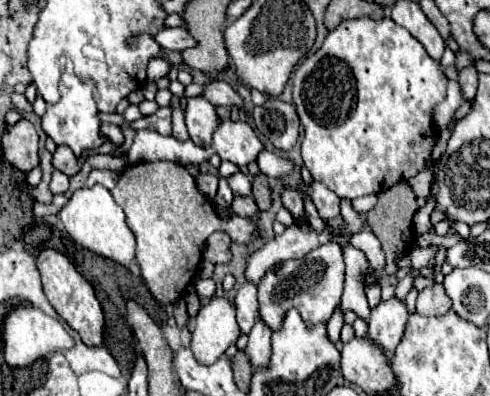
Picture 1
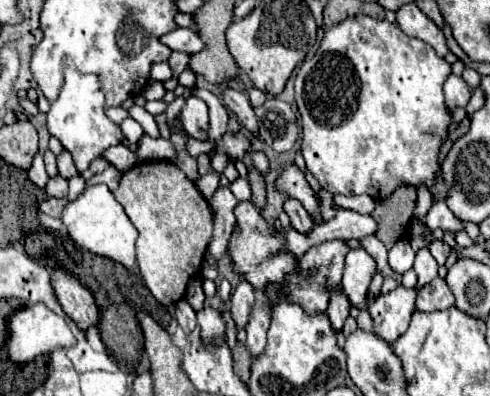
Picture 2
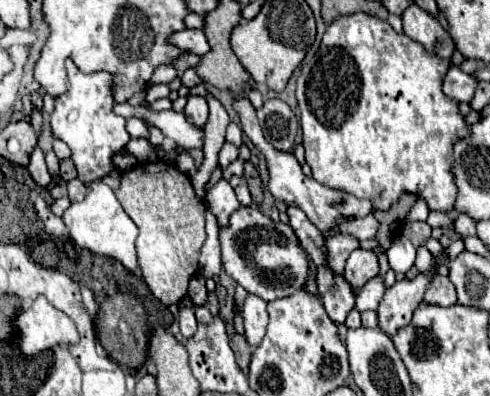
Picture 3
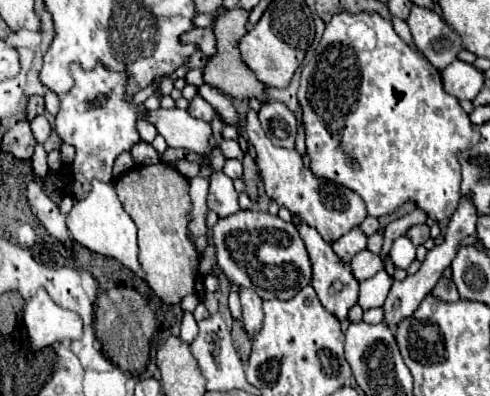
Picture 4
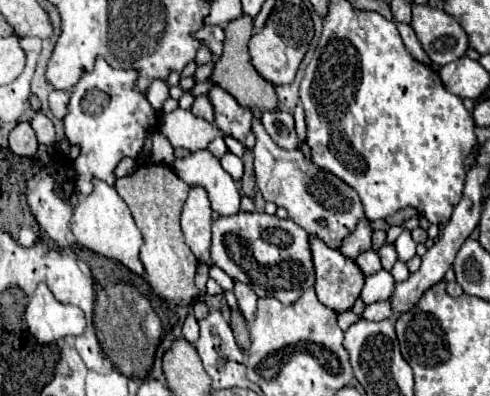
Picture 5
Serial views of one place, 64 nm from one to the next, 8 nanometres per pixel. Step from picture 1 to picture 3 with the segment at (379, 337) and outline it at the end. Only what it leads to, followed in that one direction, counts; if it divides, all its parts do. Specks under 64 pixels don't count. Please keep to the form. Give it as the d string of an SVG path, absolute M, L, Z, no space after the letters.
M436 268L428 274L418 274L414 280L400 280L392 288L386 290L384 298L378 304L378 328L394 336L400 328L410 324L412 312L418 308L422 302L422 296L426 292L426 286L434 278Z

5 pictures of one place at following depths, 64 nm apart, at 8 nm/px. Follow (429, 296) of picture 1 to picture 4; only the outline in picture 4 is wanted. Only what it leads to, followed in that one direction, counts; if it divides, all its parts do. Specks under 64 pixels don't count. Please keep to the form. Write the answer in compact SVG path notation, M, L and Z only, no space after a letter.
M444 276L438 280L436 288L432 288L430 294L432 294L434 298L442 300L442 302L456 302L456 300L458 300L458 290L456 290L454 282L448 280L448 278L444 278Z

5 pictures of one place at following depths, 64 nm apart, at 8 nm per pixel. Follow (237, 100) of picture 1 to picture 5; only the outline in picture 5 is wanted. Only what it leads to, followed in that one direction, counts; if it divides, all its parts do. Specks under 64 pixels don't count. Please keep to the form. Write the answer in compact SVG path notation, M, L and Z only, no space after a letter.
M252 118L252 132L256 134L254 168L256 186L266 202L274 202L288 210L288 216L306 232L316 234L330 248L338 248L346 234L350 234L360 218L364 218L364 204L354 188L326 170L320 170L312 160L306 160L302 150L284 150L266 134L262 122Z

